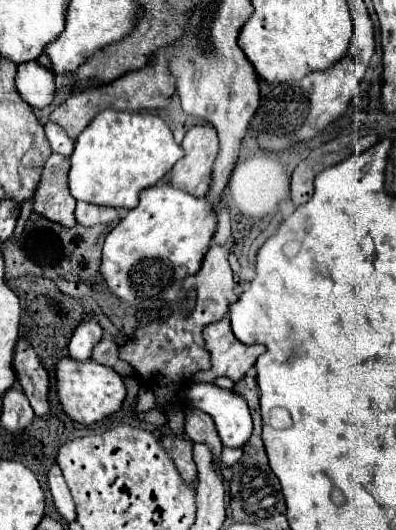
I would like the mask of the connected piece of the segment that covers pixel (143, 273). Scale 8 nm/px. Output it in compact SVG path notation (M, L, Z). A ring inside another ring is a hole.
M169 183L153 185L139 193L139 205L127 213L125 219L105 237L103 243L103 263L101 273L107 281L107 287L127 303L133 303L137 309L137 317L141 321L159 321L169 313L167 303L179 301L181 281L187 275L199 271L201 261L209 249L211 237L217 227L217 213L209 209L209 201L205 197L193 197Z

